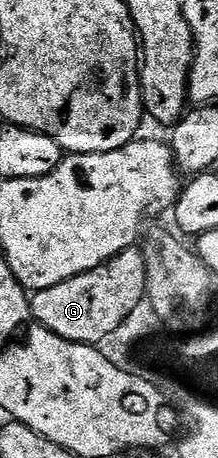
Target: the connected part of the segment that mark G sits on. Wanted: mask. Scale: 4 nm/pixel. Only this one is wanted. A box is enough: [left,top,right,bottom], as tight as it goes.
[30,247,147,346]

